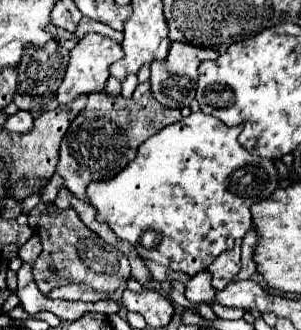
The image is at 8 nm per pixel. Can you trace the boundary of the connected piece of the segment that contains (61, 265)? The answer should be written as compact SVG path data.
M53 203L37 205L29 213L29 227L39 235L43 251L33 263L33 275L41 293L49 293L61 285L87 285L97 293L113 293L127 283L129 261L113 245L107 245L93 233L73 209L59 209Z

